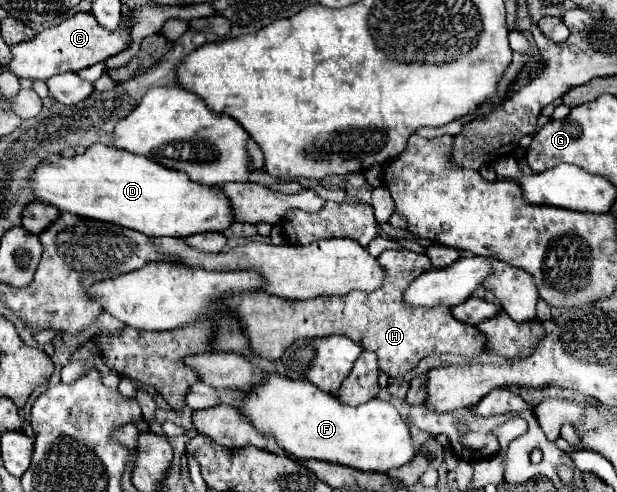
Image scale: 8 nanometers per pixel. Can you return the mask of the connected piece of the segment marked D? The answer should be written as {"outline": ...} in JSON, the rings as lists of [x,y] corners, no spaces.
{"outline":[[[93,144],[85,154],[77,154],[75,158],[65,156],[49,156],[45,162],[37,166],[29,184],[35,192],[35,200],[49,202],[57,206],[61,212],[75,212],[79,216],[119,224],[137,232],[145,232],[147,236],[177,236],[187,238],[197,232],[225,232],[231,220],[231,204],[227,204],[227,196],[219,192],[215,186],[203,186],[199,182],[189,180],[183,172],[175,172],[155,164],[153,160],[137,154],[129,154],[127,150],[117,150],[113,146]]]}

